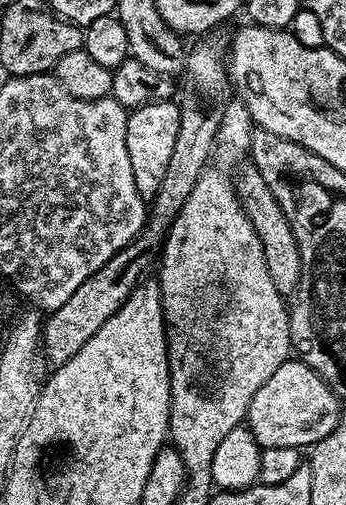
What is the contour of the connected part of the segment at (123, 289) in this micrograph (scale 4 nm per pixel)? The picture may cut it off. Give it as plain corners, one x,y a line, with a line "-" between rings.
201,45
201,52
197,52
190,47
180,80
179,138
175,138
175,150
171,154
171,162
167,162
167,174
163,174
163,182
159,186
157,195
152,197
145,226
132,244
113,255
91,278
83,282
71,297
67,298
63,306
46,317
42,325
42,353
50,367
54,368
67,362
67,359
83,346
87,338
91,338
107,318
113,317
125,304
125,300
144,275
142,272
149,260
148,252
162,243
173,220
182,210
187,196
195,187
200,172
214,155
221,115
224,114
224,108
231,99
227,68
217,68
217,56
213,56
209,48

